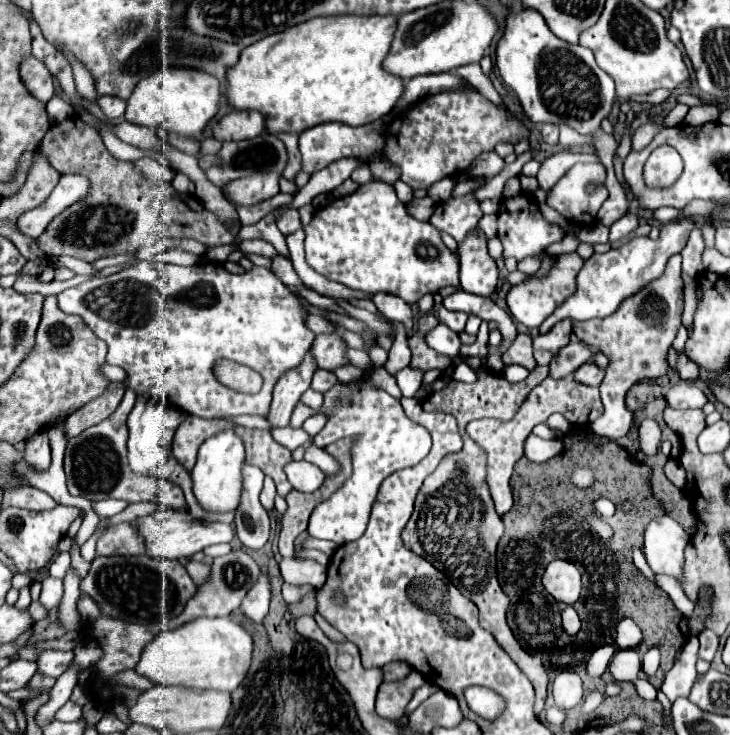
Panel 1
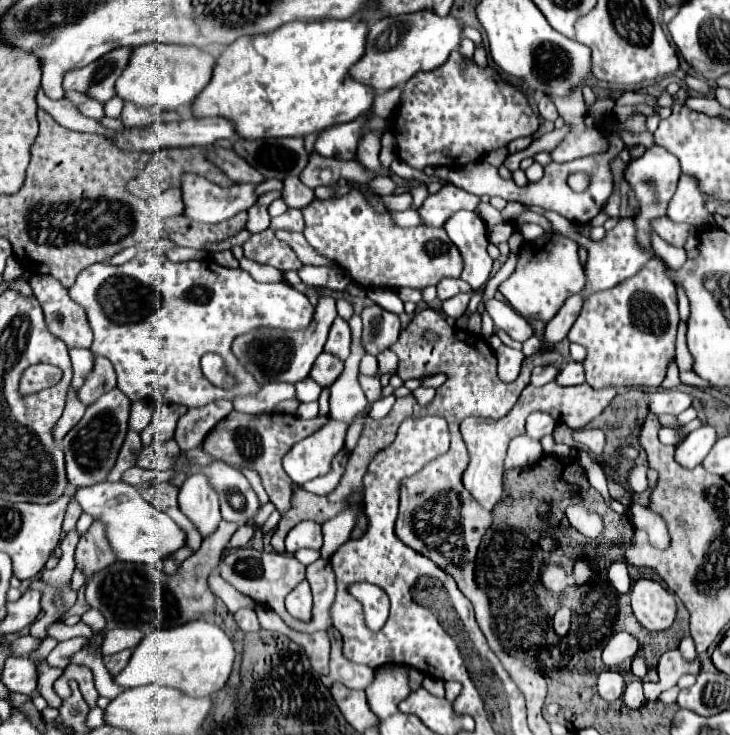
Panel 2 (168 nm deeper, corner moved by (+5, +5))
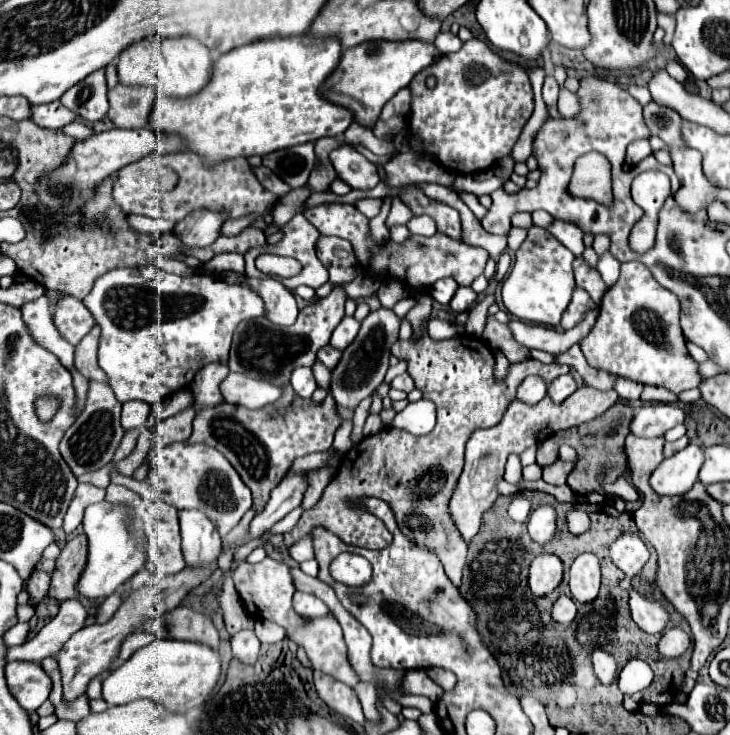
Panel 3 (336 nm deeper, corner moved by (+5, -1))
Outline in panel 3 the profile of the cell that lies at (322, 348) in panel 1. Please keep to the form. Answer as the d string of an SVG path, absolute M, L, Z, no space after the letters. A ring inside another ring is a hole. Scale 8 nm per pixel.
M345 316L345 318L341 320L341 324L333 330L331 346L339 348L339 350L347 348L347 346L355 340L357 332L359 332L359 322L357 322L353 316Z

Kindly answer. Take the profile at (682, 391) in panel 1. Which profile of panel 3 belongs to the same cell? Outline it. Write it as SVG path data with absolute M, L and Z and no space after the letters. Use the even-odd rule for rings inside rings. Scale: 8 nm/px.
M651 402L643 404L633 420L631 420L631 432L641 438L657 438L663 436L669 428L683 424L685 412L679 408L679 404L661 404Z

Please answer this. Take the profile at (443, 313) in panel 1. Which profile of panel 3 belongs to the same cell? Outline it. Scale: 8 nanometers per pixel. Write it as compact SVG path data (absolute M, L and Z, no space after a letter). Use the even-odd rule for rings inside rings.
M459 286L449 306L451 306L451 310L453 310L455 314L459 314L459 312L469 310L469 308L475 304L475 300L477 300L477 292L475 292L473 288L463 288L463 286Z

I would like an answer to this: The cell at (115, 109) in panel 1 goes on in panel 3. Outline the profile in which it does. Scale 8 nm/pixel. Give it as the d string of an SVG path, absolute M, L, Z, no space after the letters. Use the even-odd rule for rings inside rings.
M51 102L51 104L43 104L43 106L31 106L29 120L33 120L41 128L59 130L65 124L73 122L75 114L71 114L71 110L67 110L61 102Z

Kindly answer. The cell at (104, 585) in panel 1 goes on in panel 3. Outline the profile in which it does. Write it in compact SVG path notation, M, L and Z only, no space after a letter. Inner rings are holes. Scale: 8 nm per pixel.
M179 606L163 616L165 638L201 642L213 650L219 648L219 634L205 612L195 612L193 608Z

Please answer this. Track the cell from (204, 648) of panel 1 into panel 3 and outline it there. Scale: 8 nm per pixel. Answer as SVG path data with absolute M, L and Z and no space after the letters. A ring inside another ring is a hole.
M155 638L151 644L137 650L119 668L115 668L107 678L103 678L103 700L109 706L119 706L139 698L149 698L155 704L163 704L169 712L185 714L187 710L197 708L207 700L219 680L219 674L219 652L197 642Z

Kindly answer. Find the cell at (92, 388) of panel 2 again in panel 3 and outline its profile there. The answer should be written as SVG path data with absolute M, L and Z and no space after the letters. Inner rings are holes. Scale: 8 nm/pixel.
M95 324L91 328L91 332L87 334L87 338L83 338L75 346L75 366L85 378L97 380L97 382L107 382L107 376L103 374L103 370L97 364L97 344L99 344L99 326Z

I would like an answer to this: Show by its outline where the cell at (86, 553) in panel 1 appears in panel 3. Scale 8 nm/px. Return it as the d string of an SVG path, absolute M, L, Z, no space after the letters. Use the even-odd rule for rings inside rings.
M65 600L61 602L59 614L47 622L39 634L31 640L27 640L21 646L7 648L7 662L11 660L29 660L29 662L41 662L47 656L57 656L63 644L85 626L87 610L79 600Z

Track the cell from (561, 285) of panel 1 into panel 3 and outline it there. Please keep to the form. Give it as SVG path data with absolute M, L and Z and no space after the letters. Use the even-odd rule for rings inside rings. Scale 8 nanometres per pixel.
M531 226L529 236L515 252L515 264L503 282L503 304L505 308L523 322L559 326L565 308L571 302L571 294L575 288L573 280L573 264L575 256L545 228Z

